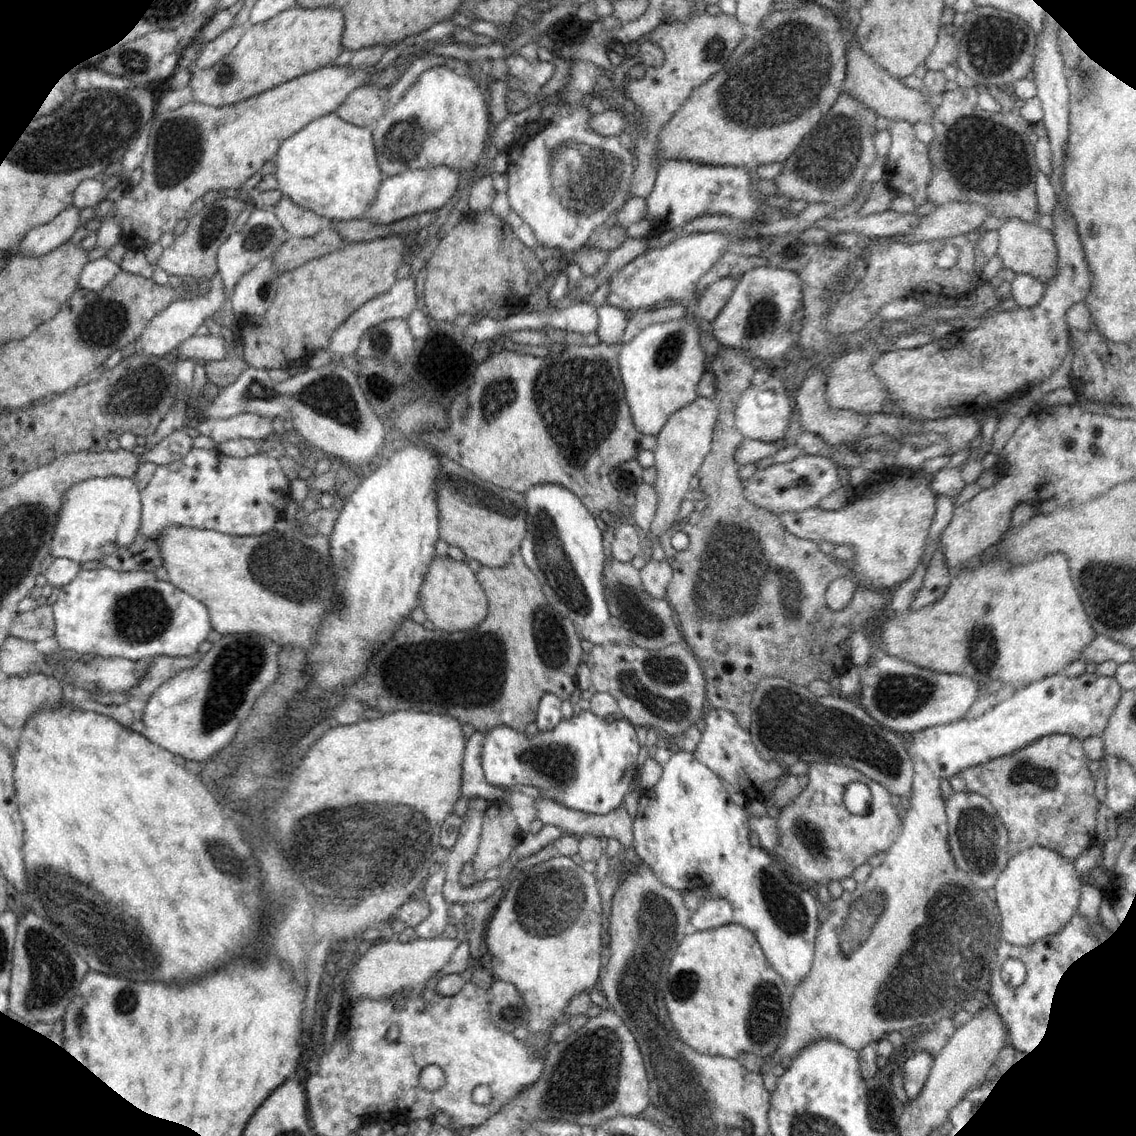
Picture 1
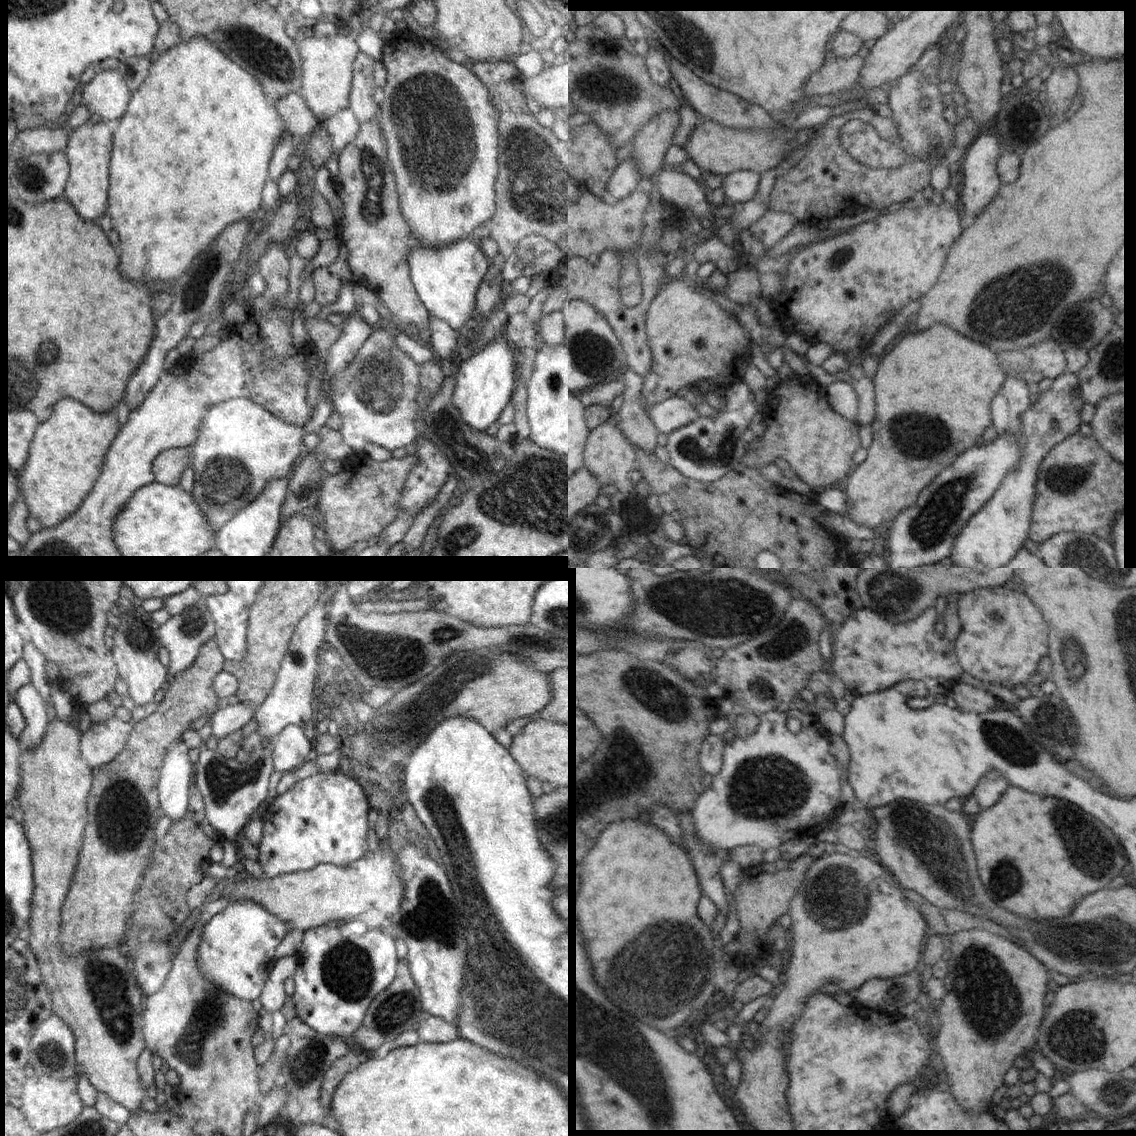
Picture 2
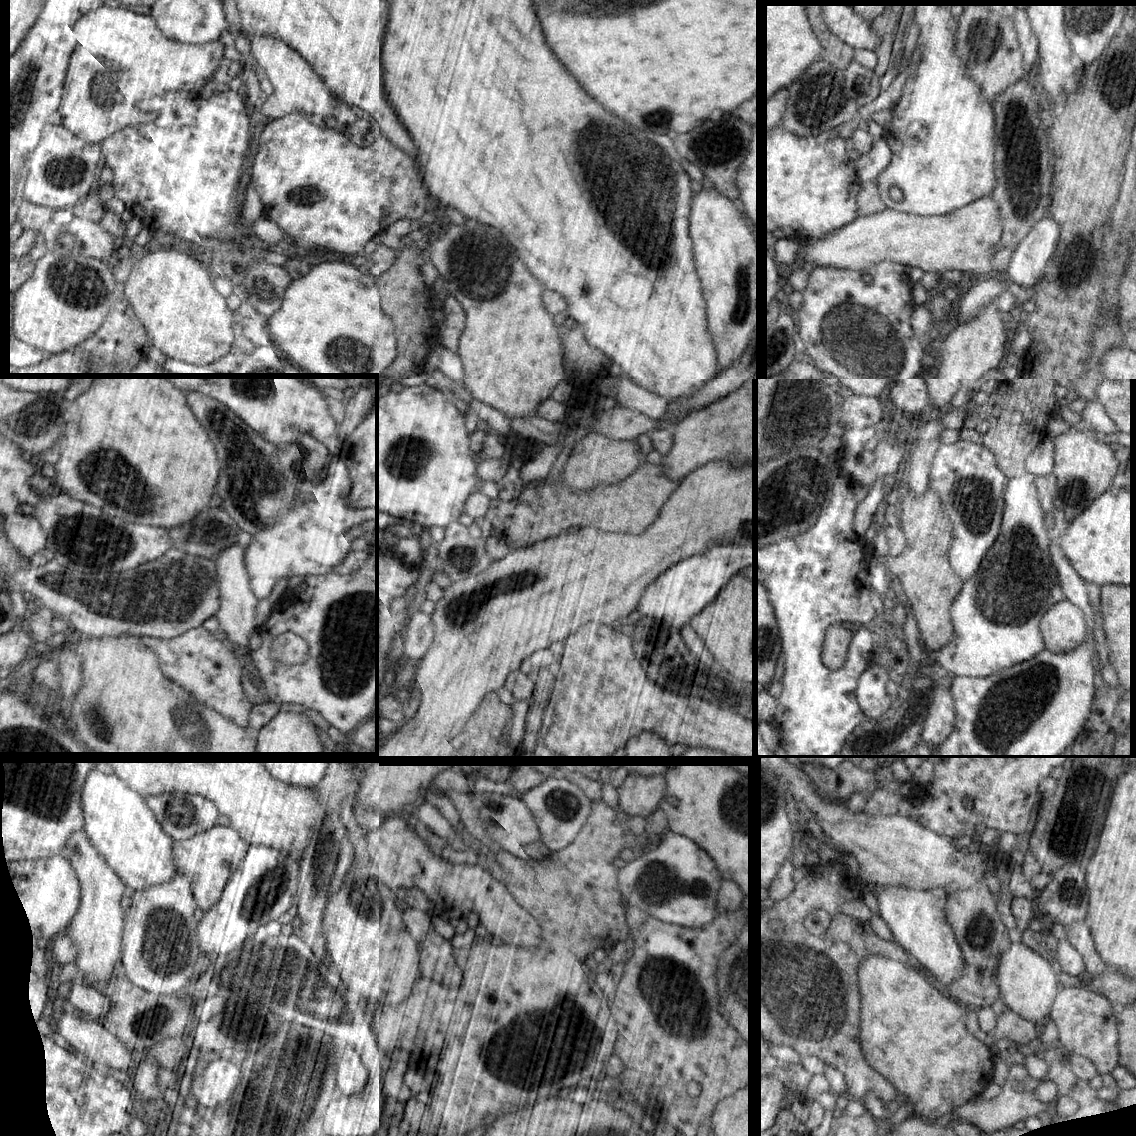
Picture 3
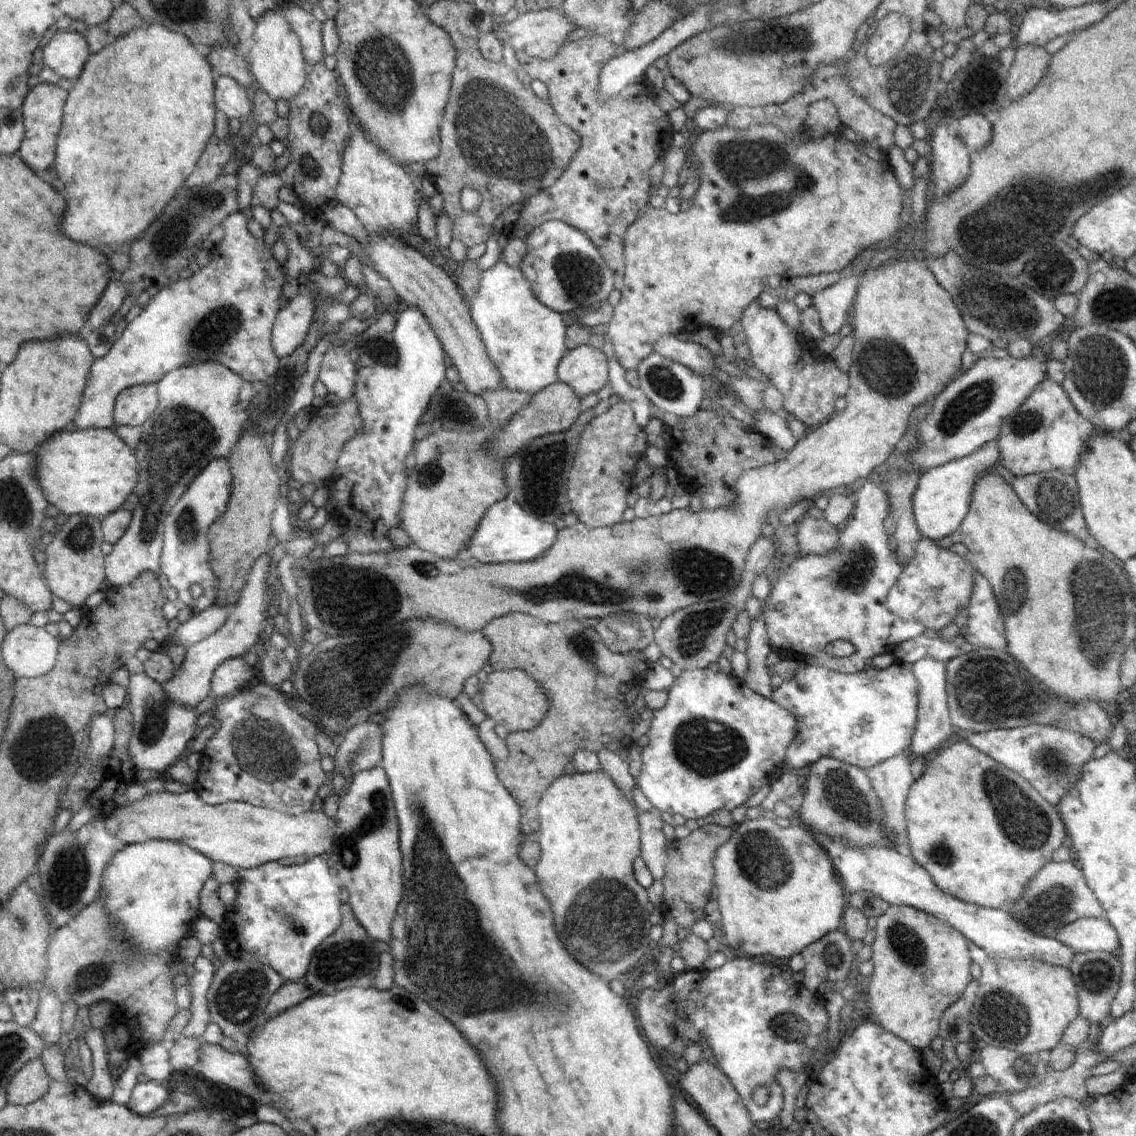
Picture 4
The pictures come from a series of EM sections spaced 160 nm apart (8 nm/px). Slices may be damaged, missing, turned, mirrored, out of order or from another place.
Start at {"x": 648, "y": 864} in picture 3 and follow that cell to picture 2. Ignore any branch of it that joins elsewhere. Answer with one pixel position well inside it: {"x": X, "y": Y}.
{"x": 580, "y": 349}

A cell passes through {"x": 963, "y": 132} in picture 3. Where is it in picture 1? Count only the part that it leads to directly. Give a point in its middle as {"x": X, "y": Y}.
{"x": 100, "y": 518}

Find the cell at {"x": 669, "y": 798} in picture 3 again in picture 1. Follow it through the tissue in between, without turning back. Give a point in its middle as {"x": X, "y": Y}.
{"x": 659, "y": 369}

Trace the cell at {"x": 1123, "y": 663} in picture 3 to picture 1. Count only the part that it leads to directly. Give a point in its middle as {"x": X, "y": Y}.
{"x": 288, "y": 46}

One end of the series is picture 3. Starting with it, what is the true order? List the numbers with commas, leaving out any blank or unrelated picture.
3, 4, 2, 1

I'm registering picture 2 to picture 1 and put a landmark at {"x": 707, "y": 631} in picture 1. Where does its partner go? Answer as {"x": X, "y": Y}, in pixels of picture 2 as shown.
{"x": 781, "y": 579}

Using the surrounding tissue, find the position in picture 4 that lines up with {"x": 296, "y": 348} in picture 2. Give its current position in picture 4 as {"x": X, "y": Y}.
{"x": 250, "y": 292}

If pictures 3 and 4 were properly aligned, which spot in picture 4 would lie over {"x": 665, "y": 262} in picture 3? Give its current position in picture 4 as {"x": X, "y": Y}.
{"x": 426, "y": 863}

